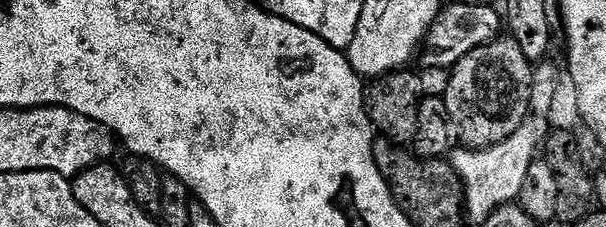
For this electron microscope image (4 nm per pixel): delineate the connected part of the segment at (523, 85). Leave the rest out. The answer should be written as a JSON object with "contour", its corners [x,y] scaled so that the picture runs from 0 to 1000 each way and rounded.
{"contour":[[[825,159],[772,229],[751,282],[741,313],[743,366],[733,427],[764,648],[802,661],[856,573],[875,502],[880,317],[881,291],[858,229],[858,194],[840,159]]]}

